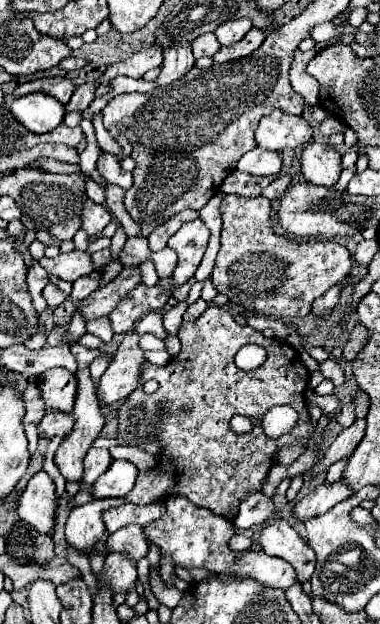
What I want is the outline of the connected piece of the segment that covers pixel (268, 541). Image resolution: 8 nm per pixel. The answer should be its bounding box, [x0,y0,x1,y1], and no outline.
[259,519,315,583]

